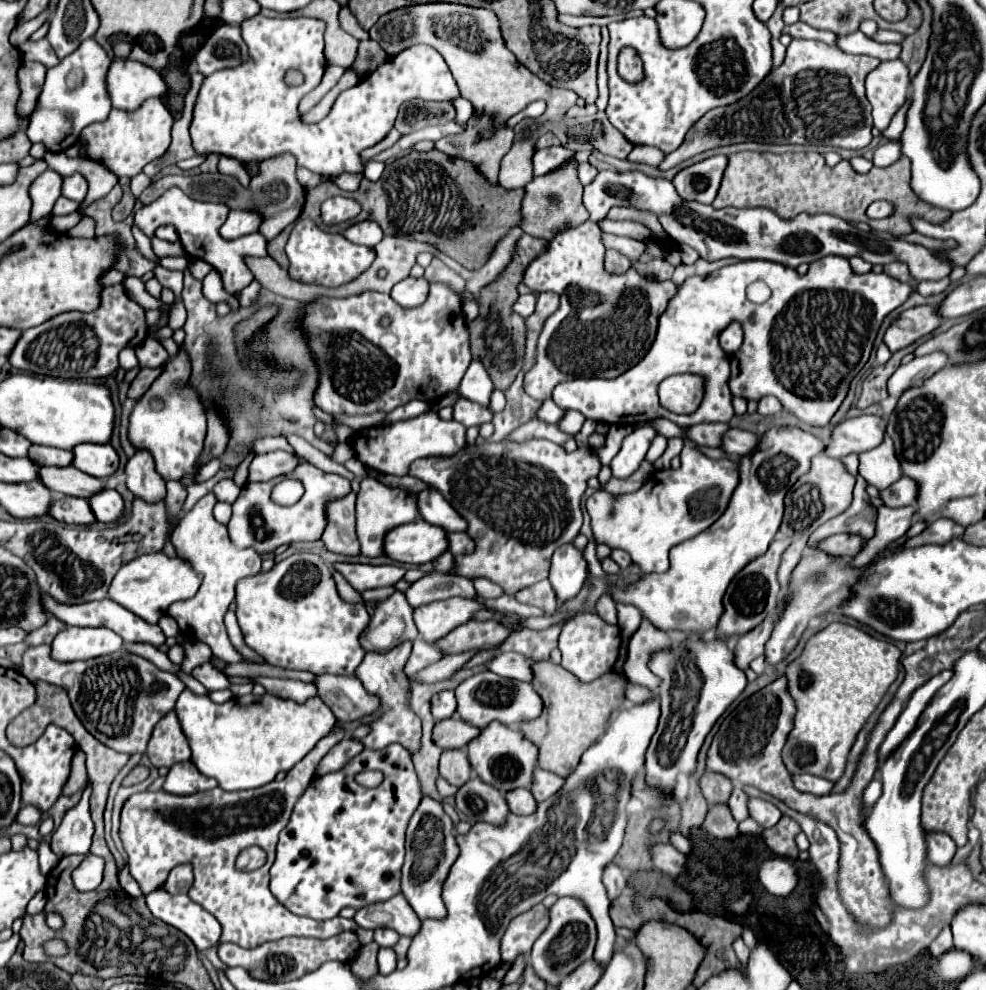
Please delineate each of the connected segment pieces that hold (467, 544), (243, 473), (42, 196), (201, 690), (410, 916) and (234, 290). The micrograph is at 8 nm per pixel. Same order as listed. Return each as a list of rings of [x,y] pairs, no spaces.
[[[455,531],[455,533],[447,533],[447,539],[449,539],[449,551],[453,555],[461,555],[461,553],[471,553],[475,543],[473,539],[467,535],[467,533],[461,533],[461,531]]]
[[[249,453],[249,455],[246,455],[245,459],[238,466],[233,478],[233,481],[237,485],[245,485],[247,483],[248,467],[252,460],[253,460],[253,453]]]
[[[47,169],[45,173],[41,173],[29,193],[31,193],[31,223],[47,217],[55,205],[55,201],[61,197],[61,185],[63,185],[63,177],[51,169]]]
[[[177,671],[177,677],[181,677],[183,679],[183,683],[193,691],[193,693],[197,693],[197,695],[207,695],[207,689],[203,687],[203,685],[199,685],[189,673],[183,673],[183,671]]]
[[[397,893],[395,897],[375,903],[375,905],[365,905],[355,913],[355,921],[363,929],[379,929],[379,927],[389,927],[397,931],[399,935],[415,937],[421,921],[415,915],[415,911],[407,905],[407,901]]]
[[[169,189],[151,205],[141,207],[135,213],[135,223],[137,223],[137,227],[141,227],[141,231],[147,237],[151,237],[159,225],[165,225],[165,223],[173,225],[177,229],[177,235],[179,235],[183,249],[191,257],[199,257],[199,259],[207,261],[209,265],[213,265],[215,271],[221,275],[223,289],[235,297],[245,285],[249,285],[253,281],[253,273],[245,265],[245,257],[267,257],[267,241],[259,233],[251,233],[251,235],[245,235],[245,237],[239,237],[233,241],[223,239],[217,229],[227,219],[227,213],[229,213],[227,205],[195,201],[179,189]]]

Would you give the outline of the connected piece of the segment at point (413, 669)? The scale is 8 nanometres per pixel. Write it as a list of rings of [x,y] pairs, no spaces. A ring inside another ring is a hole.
[[[415,639],[415,647],[413,653],[405,665],[405,673],[411,677],[415,673],[419,673],[421,669],[425,669],[431,663],[437,663],[441,657],[445,657],[445,653],[441,649],[435,649],[433,643],[425,643],[421,639]]]

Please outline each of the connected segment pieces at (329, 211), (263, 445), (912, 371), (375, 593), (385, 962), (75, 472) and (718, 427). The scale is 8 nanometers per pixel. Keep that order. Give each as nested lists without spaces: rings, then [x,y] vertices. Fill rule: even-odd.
[[[331,197],[321,207],[323,223],[343,223],[355,217],[361,211],[361,205],[347,197]]]
[[[259,437],[255,439],[249,449],[255,453],[255,455],[261,455],[261,453],[269,453],[269,451],[277,451],[277,449],[283,449],[287,453],[295,453],[291,451],[291,445],[285,441],[285,437]]]
[[[929,353],[925,357],[915,357],[905,365],[899,365],[889,379],[889,395],[899,397],[905,389],[921,385],[927,377],[947,365],[947,353]]]
[[[383,587],[372,590],[366,590],[361,593],[363,601],[376,600],[381,601],[392,595],[396,591],[395,587]]]
[[[379,949],[379,955],[377,955],[377,965],[379,967],[380,974],[390,974],[397,966],[395,951],[393,951],[393,949]]]
[[[41,467],[39,481],[47,485],[47,489],[51,489],[55,495],[69,495],[81,499],[89,499],[105,487],[103,481],[85,475],[75,467]]]
[[[699,423],[685,429],[685,439],[705,447],[719,447],[723,433],[729,429],[727,423]]]

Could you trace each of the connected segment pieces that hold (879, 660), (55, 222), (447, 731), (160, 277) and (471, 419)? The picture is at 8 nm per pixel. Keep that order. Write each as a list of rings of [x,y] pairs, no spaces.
[[[831,623],[825,629],[817,631],[805,643],[801,655],[795,661],[791,661],[785,669],[789,693],[797,705],[793,731],[789,733],[787,743],[783,747],[783,763],[791,773],[811,773],[829,781],[837,781],[843,775],[855,735],[865,725],[867,717],[875,711],[889,685],[897,679],[899,657],[901,651],[893,643],[875,639],[865,631],[847,623]]]
[[[71,213],[71,215],[65,215],[65,217],[51,217],[51,229],[55,233],[67,233],[73,225],[77,225],[81,219],[79,213]]]
[[[459,717],[437,721],[433,727],[433,741],[441,749],[461,749],[465,747],[473,737],[477,737],[481,731],[473,725],[463,723]]]
[[[155,265],[153,273],[155,273],[155,279],[163,287],[171,289],[173,293],[181,293],[181,289],[183,289],[183,273],[181,271],[169,271],[169,269],[161,267],[161,265]]]
[[[455,401],[453,403],[453,419],[463,423],[465,427],[483,425],[491,421],[491,411],[475,401]]]

